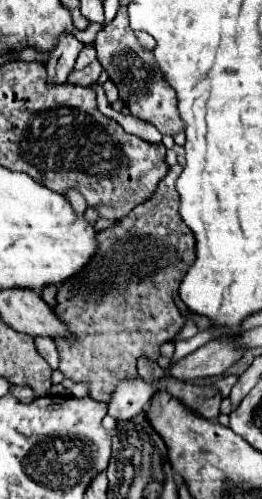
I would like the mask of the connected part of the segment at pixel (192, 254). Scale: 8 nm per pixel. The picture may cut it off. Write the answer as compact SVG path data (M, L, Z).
M176 162L170 166L168 174L160 182L154 198L146 200L144 204L136 206L128 216L124 216L114 226L98 232L96 242L98 248L78 274L70 276L66 282L58 286L54 314L66 324L72 332L72 340L68 338L54 338L58 354L60 354L60 372L64 378L74 382L90 382L90 398L108 402L110 392L114 390L116 382L128 376L136 376L136 360L138 356L148 356L158 360L158 346L162 342L170 342L186 324L186 316L178 310L174 302L174 294L178 294L178 286L192 266L196 258L196 240L192 230L180 218L178 206L180 196L176 192L176 180L182 172L182 166Z

